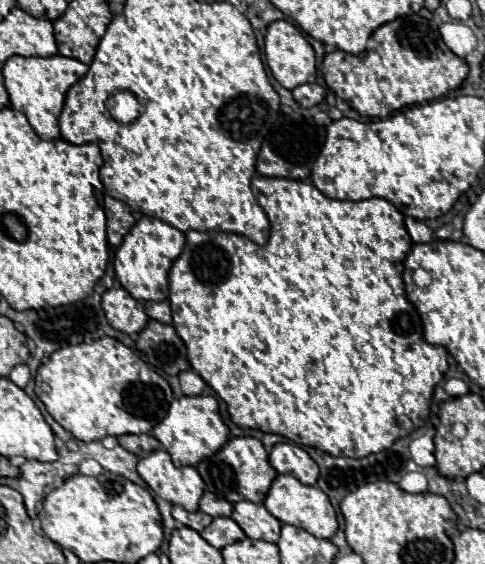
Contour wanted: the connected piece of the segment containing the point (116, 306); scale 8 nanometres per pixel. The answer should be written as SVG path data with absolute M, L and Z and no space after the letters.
M111 288L103 294L103 310L109 324L125 334L137 334L145 328L149 316L139 300L135 300L125 288Z

